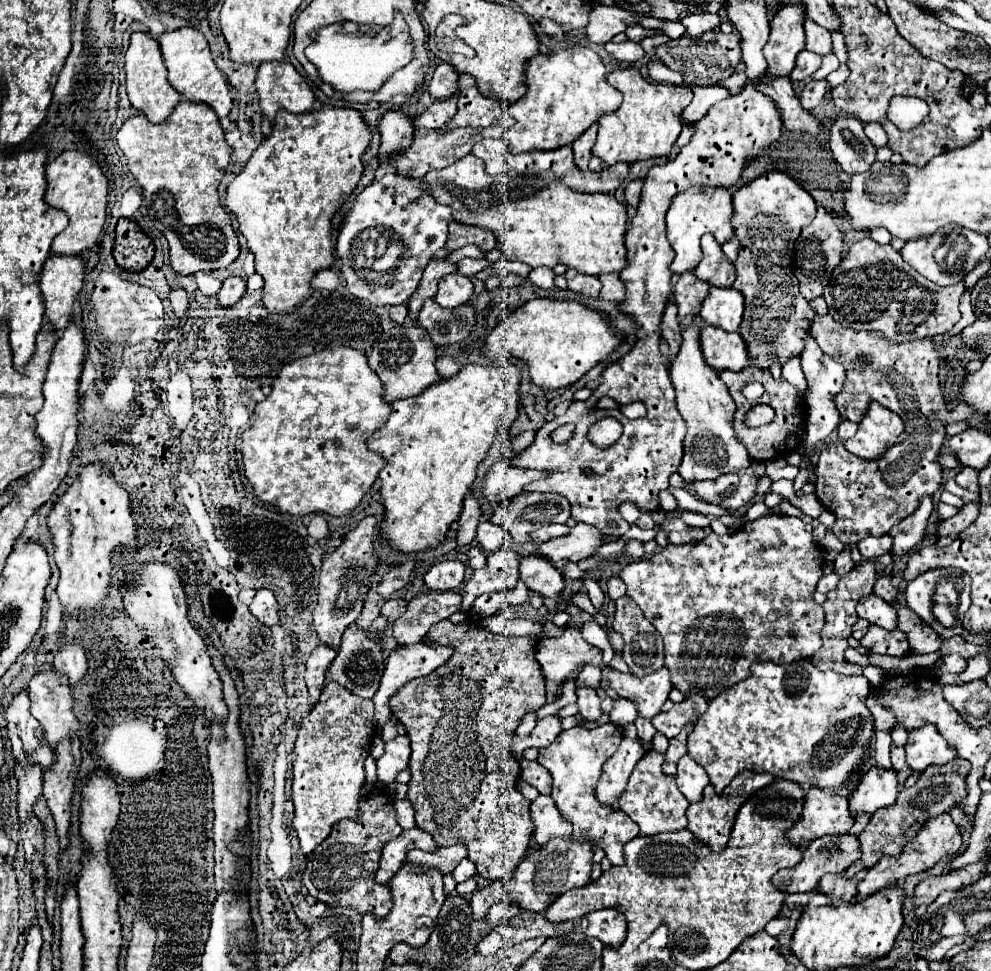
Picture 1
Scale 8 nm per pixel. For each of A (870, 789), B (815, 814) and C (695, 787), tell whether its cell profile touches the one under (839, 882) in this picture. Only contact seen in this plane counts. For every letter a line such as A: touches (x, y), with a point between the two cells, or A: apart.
A: apart
B: apart
C: apart

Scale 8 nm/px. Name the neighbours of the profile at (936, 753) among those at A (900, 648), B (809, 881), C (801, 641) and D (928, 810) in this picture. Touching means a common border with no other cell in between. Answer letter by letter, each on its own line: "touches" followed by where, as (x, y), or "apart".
A: apart
B: apart
C: apart
D: touches (937, 765)

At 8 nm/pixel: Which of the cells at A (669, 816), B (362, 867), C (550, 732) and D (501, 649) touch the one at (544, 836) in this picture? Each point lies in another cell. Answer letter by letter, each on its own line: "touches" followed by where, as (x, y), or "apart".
A: apart
B: apart
C: apart
D: touches (531, 817)

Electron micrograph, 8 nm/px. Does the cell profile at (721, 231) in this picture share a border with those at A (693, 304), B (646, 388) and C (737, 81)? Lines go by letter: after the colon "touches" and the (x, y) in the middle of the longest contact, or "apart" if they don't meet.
A: touches (684, 272)
B: touches (665, 223)
C: apart

